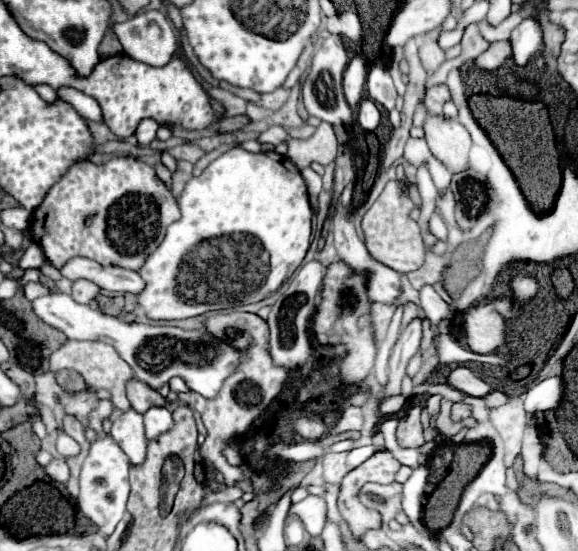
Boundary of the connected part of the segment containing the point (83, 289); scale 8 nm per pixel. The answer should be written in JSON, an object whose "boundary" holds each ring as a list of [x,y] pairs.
{"boundary":[[[76,280],[72,286],[72,298],[80,304],[90,304],[100,294],[100,288],[88,280]]]}

